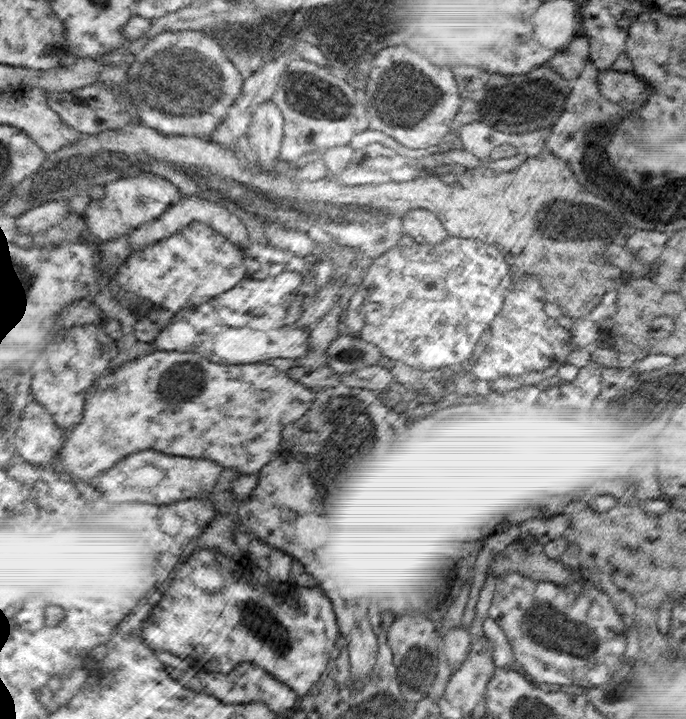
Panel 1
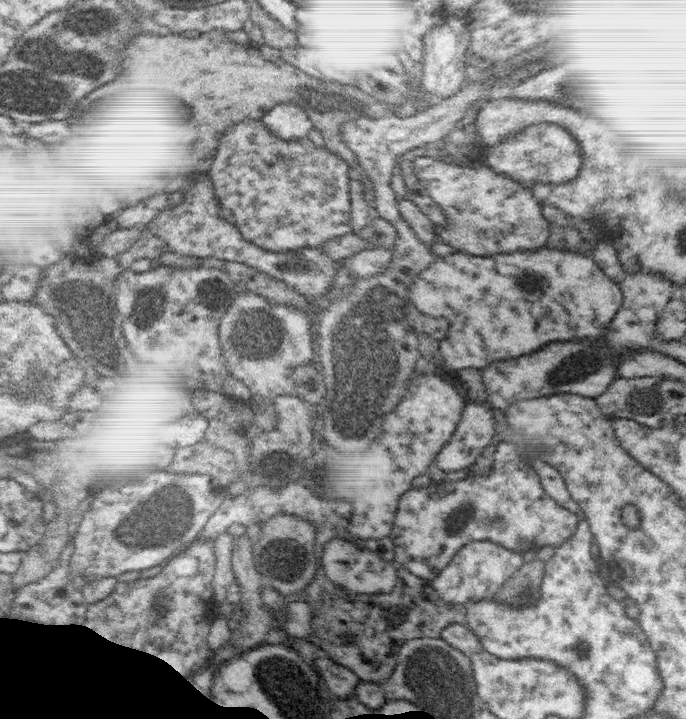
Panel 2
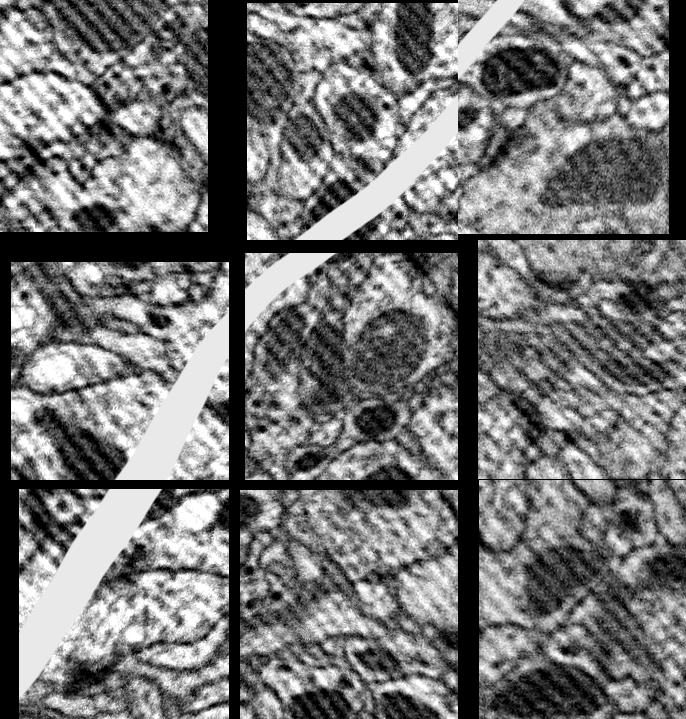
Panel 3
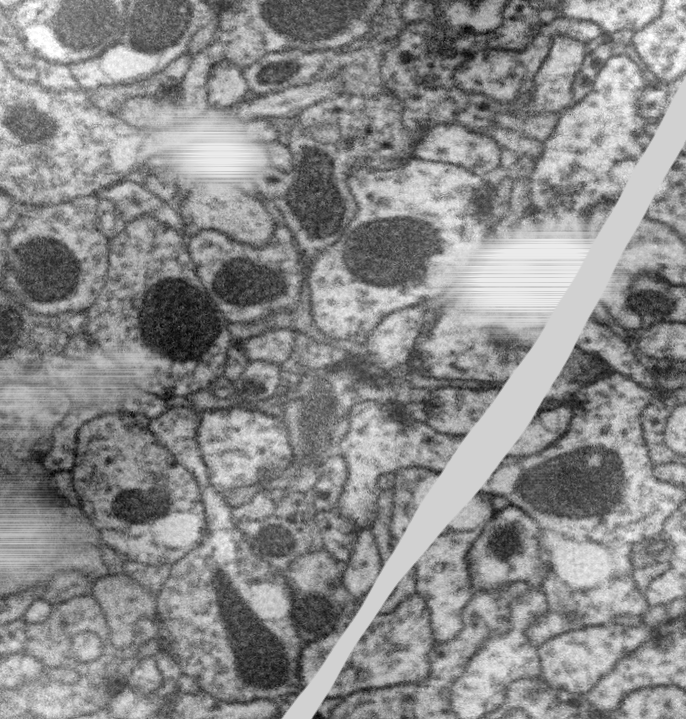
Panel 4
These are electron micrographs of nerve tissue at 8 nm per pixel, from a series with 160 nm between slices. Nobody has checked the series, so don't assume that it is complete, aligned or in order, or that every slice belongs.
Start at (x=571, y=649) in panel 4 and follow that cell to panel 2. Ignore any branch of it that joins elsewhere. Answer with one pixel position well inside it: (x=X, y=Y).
(x=575, y=621)

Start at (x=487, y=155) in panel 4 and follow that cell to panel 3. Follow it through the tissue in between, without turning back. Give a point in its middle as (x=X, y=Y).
(x=196, y=655)

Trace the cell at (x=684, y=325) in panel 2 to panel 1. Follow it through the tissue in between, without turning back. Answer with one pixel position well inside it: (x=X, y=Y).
(x=38, y=441)

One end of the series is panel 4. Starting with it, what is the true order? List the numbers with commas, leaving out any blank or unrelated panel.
4, 3, 1, 2

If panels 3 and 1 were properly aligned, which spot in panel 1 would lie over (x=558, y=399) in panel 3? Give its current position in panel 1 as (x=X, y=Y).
(x=607, y=362)

